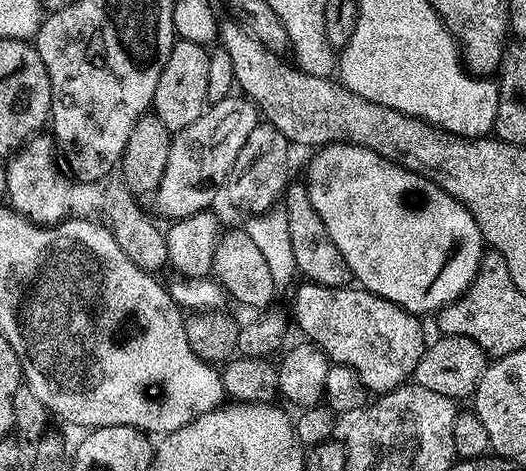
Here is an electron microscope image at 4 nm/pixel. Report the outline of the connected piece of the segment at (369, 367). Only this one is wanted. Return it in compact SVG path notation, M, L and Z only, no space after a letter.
M302 283L294 297L294 317L307 342L317 345L333 364L352 367L352 371L360 375L367 390L374 395L392 393L401 385L407 384L413 378L416 363L420 363L428 344L428 337L422 334L422 325L418 322L421 320L415 314L361 287L333 289Z

